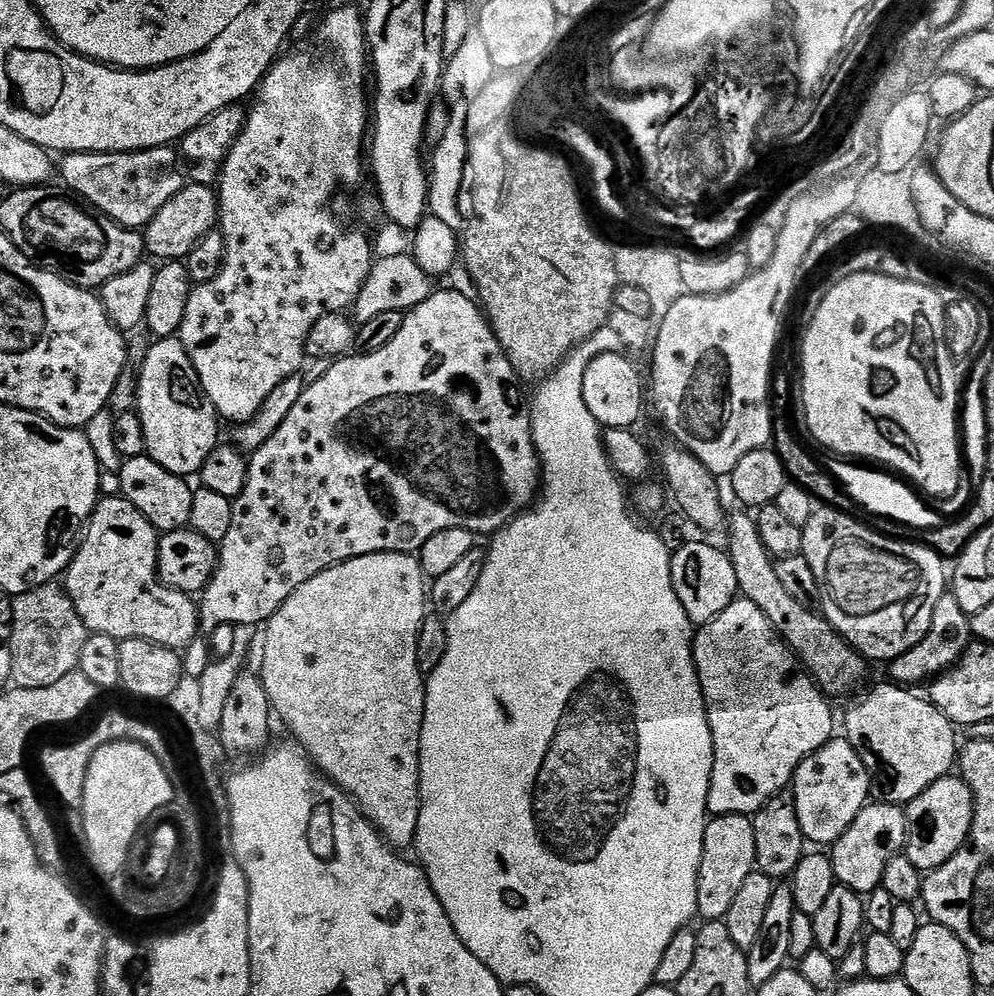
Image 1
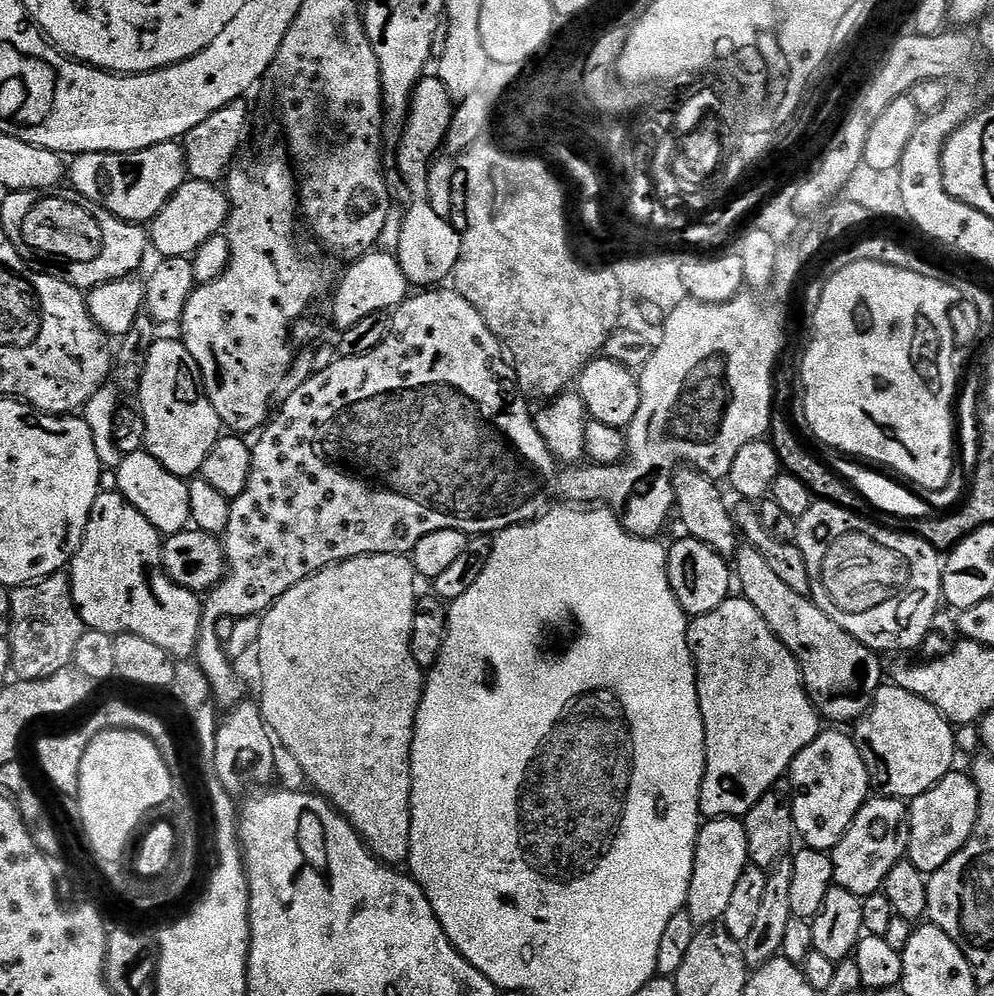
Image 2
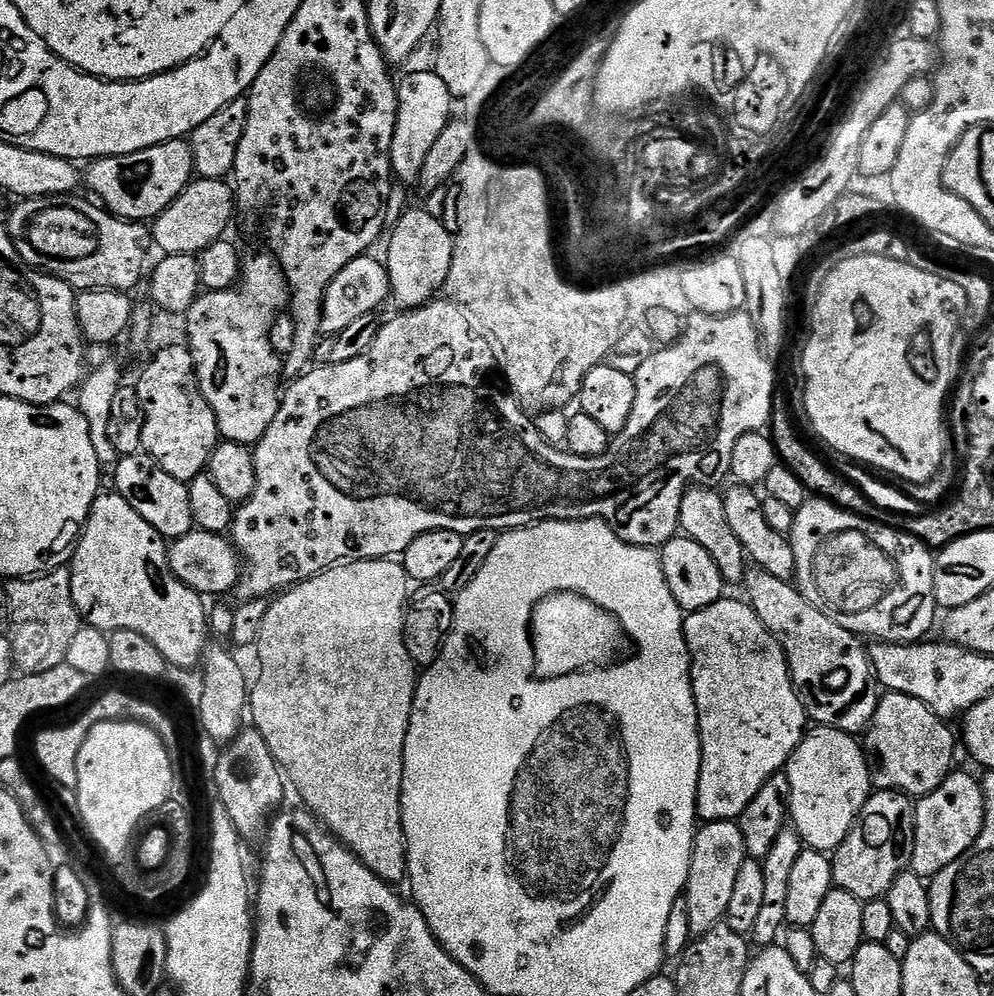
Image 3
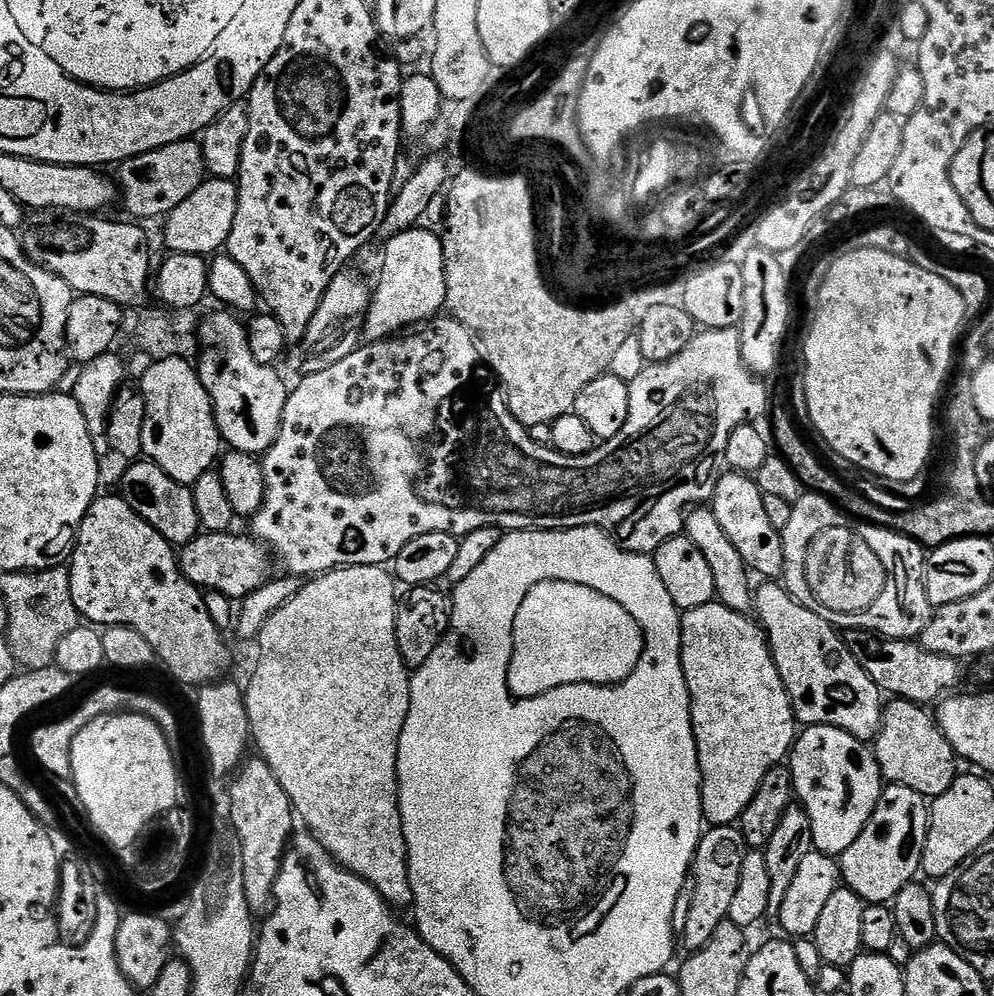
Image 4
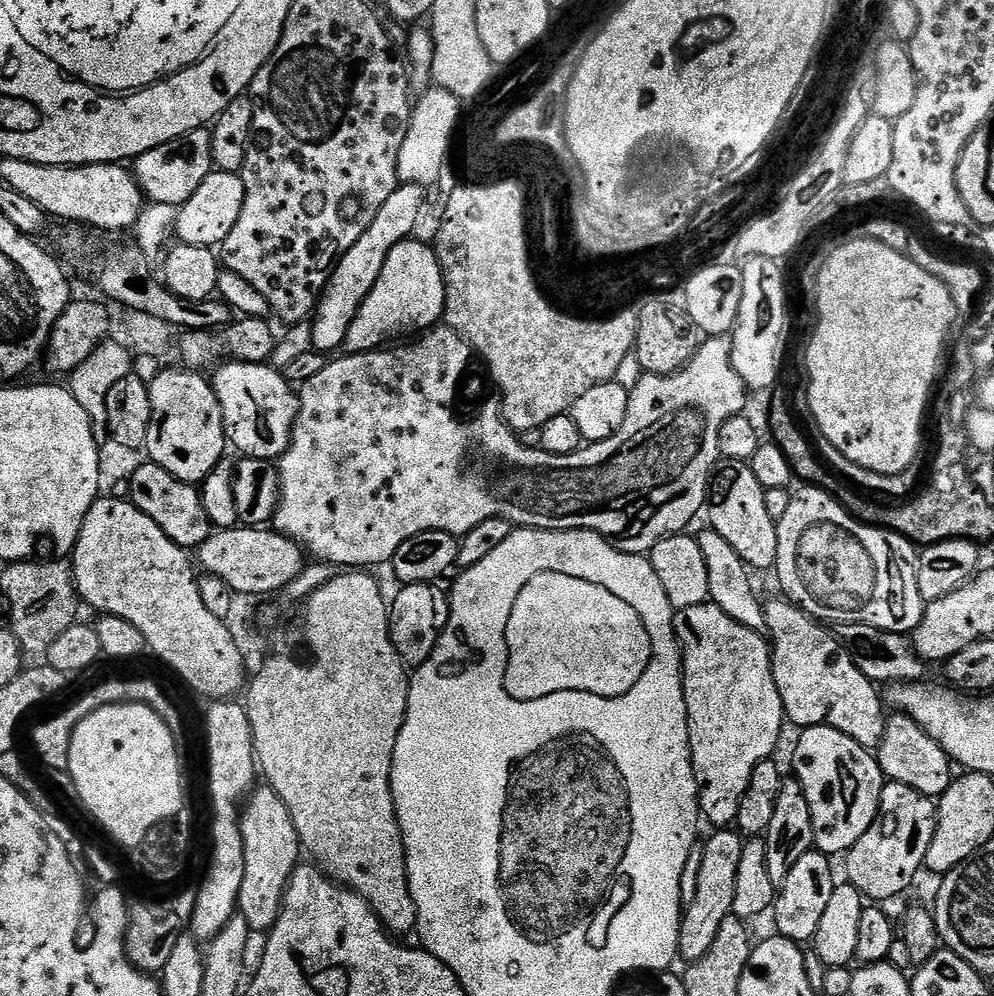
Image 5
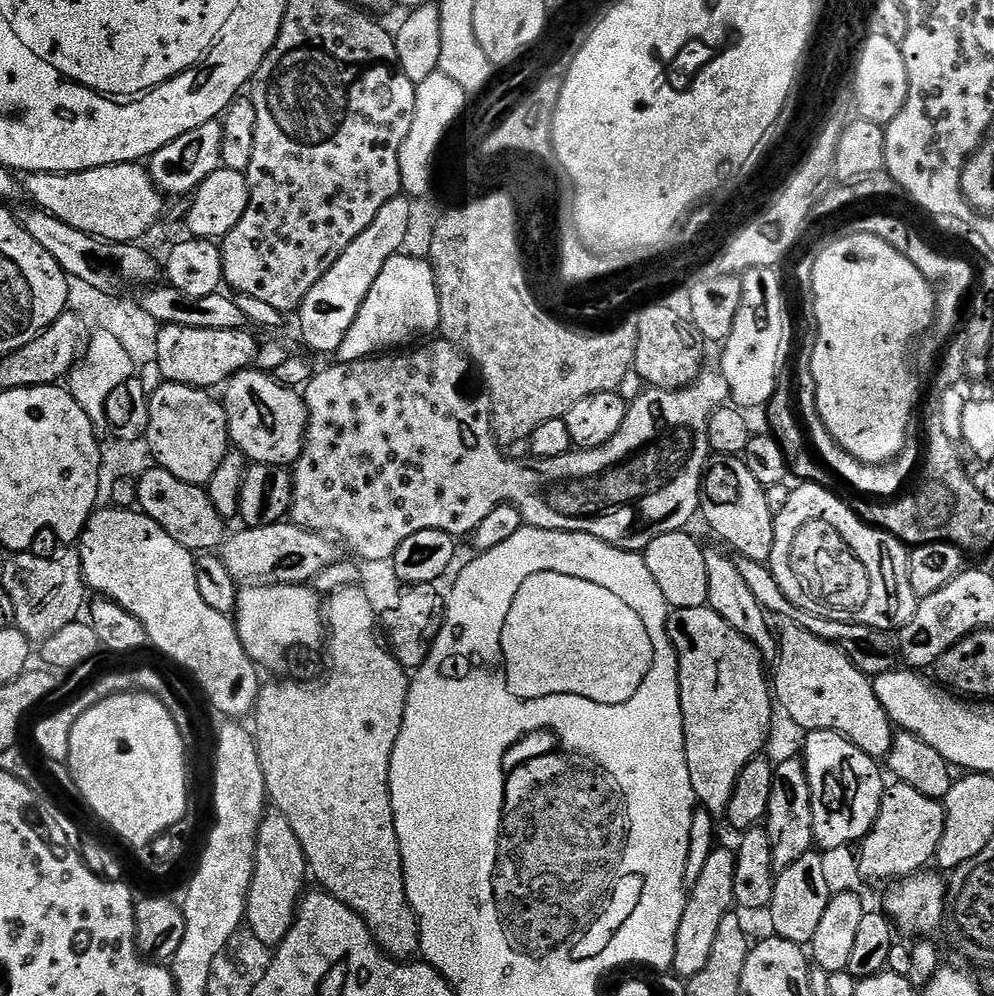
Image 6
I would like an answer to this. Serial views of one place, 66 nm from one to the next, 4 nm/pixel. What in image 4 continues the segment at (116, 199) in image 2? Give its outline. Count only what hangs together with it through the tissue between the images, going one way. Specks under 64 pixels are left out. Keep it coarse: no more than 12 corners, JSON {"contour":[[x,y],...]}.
{"contour":[[199,139],[119,165],[119,199],[167,217],[206,179]]}

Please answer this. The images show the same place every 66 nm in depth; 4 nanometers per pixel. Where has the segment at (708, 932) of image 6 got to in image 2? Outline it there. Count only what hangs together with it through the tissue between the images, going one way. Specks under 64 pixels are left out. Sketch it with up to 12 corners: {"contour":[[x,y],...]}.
{"contour":[[712,818],[696,839],[686,910],[716,926],[750,866],[743,819]]}

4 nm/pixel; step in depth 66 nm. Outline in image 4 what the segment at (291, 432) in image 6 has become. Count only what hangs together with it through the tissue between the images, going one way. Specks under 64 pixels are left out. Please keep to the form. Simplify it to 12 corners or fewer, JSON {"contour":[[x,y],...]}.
{"contour":[[239,315],[201,319],[198,371],[221,441],[263,454],[289,385]]}

